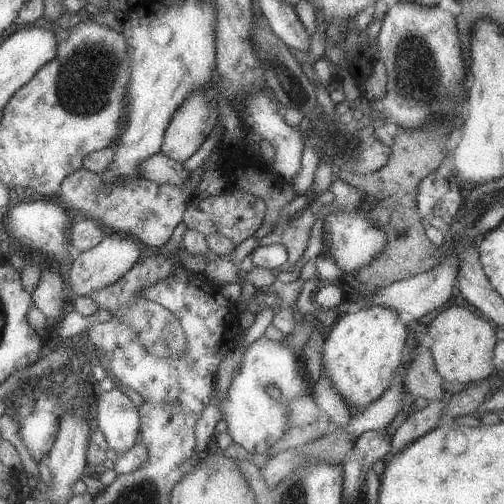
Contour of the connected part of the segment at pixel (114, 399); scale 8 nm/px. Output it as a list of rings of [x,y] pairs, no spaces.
[[[118,386],[110,391],[98,392],[96,420],[109,444],[111,456],[126,454],[140,442],[139,409]]]

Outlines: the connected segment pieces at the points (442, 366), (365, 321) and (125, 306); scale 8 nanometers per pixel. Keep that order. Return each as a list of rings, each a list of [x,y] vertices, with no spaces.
[[[450,306],[438,314],[426,333],[437,371],[443,380],[471,385],[491,376],[495,369],[493,350],[498,340],[497,331],[491,321],[478,317],[464,306]]]
[[[381,306],[364,307],[360,310],[344,310],[339,315],[339,319],[334,323],[331,332],[326,334],[321,363],[323,364],[323,375],[330,379],[332,388],[343,398],[348,408],[360,410],[367,407],[388,390],[394,372],[402,362],[404,356],[402,347],[406,344],[408,332],[407,326],[400,321],[394,311]]]
[[[147,251],[142,259],[133,266],[132,270],[122,276],[120,281],[89,294],[89,297],[98,303],[98,310],[110,310],[113,317],[118,317],[122,323],[130,326],[148,352],[163,358],[172,356],[180,359],[187,347],[187,338],[179,320],[161,304],[139,298],[142,288],[151,287],[158,281],[173,275],[177,270],[177,262],[157,251]]]

